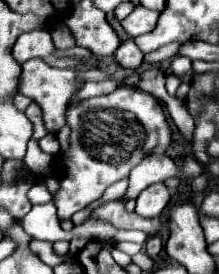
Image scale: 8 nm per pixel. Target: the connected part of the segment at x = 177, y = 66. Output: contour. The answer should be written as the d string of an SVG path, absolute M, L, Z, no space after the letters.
M174 56L174 58L170 60L170 68L180 76L180 74L184 74L186 70L190 70L190 68L192 68L192 60L182 58L182 56Z

